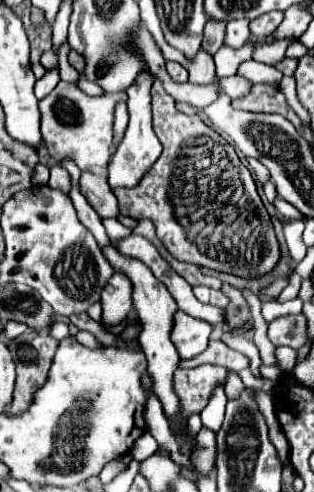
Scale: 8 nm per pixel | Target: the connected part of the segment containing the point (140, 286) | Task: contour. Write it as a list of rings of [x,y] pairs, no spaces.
[[[113,245],[103,247],[103,253],[109,259],[109,263],[113,265],[113,269],[123,273],[133,285],[133,309],[143,325],[143,331],[139,335],[139,343],[143,345],[143,351],[145,351],[145,357],[149,363],[147,369],[153,377],[153,389],[163,403],[163,411],[167,417],[173,417],[173,413],[177,413],[177,395],[173,393],[173,371],[177,369],[179,357],[177,357],[177,351],[169,339],[169,333],[171,333],[171,325],[173,325],[173,313],[177,311],[177,303],[171,297],[171,293],[167,291],[167,287],[153,277],[151,269],[145,263],[119,253]]]

